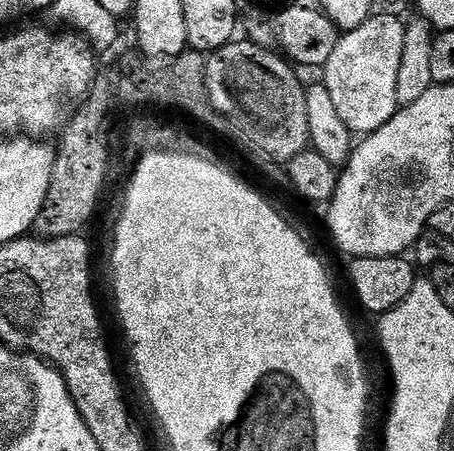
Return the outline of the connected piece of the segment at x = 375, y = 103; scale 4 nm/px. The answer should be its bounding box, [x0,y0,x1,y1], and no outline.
[324,16,405,136]

